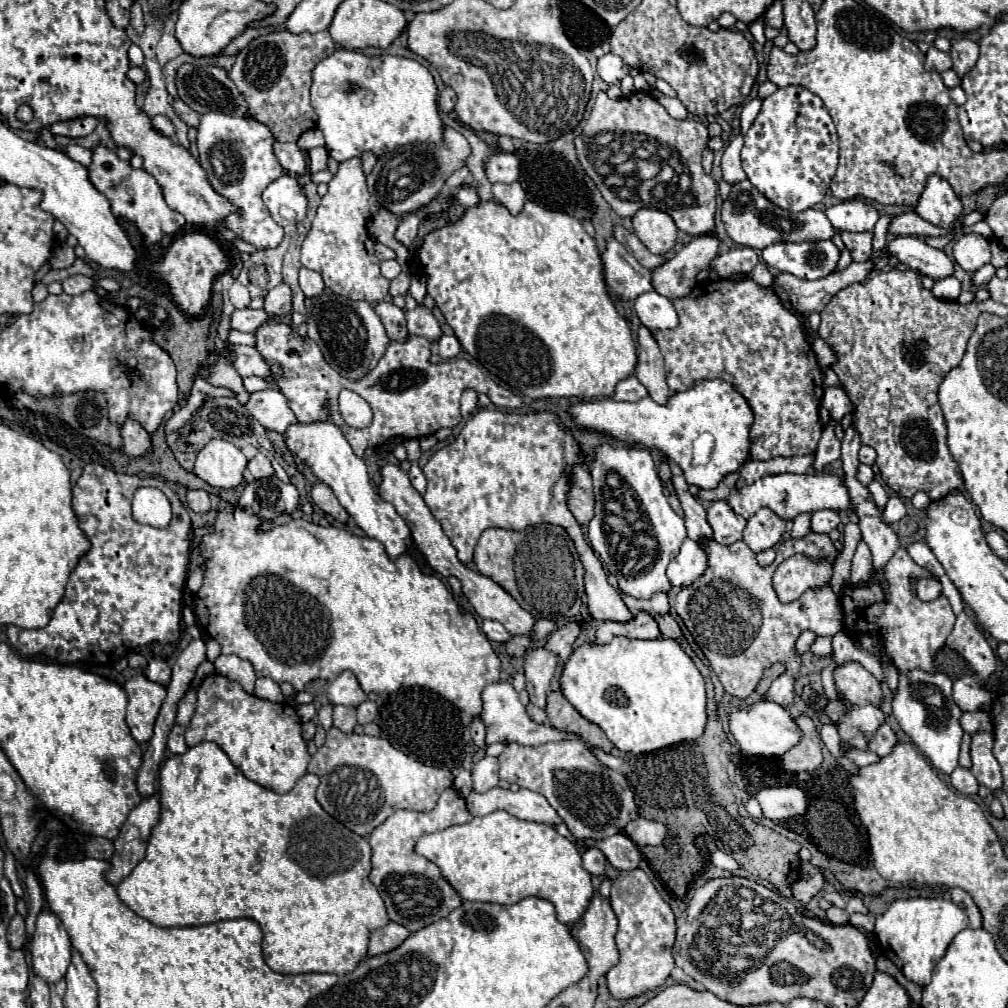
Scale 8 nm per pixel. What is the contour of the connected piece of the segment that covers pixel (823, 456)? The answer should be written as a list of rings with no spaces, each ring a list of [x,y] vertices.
[[[830,421],[828,427],[822,431],[822,439],[816,449],[816,461],[814,461],[814,471],[824,471],[826,465],[834,463],[840,459],[840,441],[834,435],[834,423]]]

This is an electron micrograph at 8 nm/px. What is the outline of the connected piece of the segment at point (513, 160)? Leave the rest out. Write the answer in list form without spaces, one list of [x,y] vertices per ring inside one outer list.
[[[490,153],[484,159],[484,171],[490,183],[514,183],[518,179],[520,157],[516,153]]]

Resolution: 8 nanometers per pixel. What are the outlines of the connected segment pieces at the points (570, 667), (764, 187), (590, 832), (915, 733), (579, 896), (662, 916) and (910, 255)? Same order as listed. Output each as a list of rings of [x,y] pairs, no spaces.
[[[616,637],[612,643],[584,643],[564,665],[560,675],[562,695],[570,705],[590,723],[598,725],[606,737],[620,749],[628,753],[650,753],[662,747],[674,745],[678,741],[694,741],[704,733],[706,725],[706,691],[704,677],[684,653],[684,649],[672,639],[638,641],[628,637]]]
[[[798,85],[766,97],[744,137],[742,167],[750,183],[776,207],[798,213],[818,205],[838,167],[838,135],[822,99]]]
[[[564,739],[536,747],[506,743],[498,763],[500,779],[518,783],[548,799],[552,809],[574,835],[574,841],[602,841],[624,831],[624,827],[636,817],[634,795],[624,775],[604,767],[580,739]]]
[[[920,669],[900,675],[900,685],[892,701],[892,713],[900,723],[902,731],[912,739],[912,743],[936,769],[950,775],[958,767],[958,751],[964,733],[958,723],[962,711],[952,701],[952,681],[948,675],[930,675]]]
[[[506,811],[474,817],[470,823],[424,835],[414,851],[436,863],[442,877],[464,901],[514,905],[526,897],[540,897],[556,907],[558,921],[576,923],[592,899],[592,877],[582,867],[578,847],[558,835],[554,827],[522,821]]]
[[[642,869],[620,873],[620,877],[612,883],[610,905],[618,919],[616,947],[620,951],[620,961],[606,975],[610,995],[614,999],[632,999],[646,991],[654,991],[664,985],[674,969],[672,945],[676,923],[670,905],[660,897]]]
[[[896,237],[890,241],[888,251],[900,259],[900,263],[928,275],[930,279],[938,281],[952,275],[952,261],[946,257],[944,251],[932,249],[920,237]]]

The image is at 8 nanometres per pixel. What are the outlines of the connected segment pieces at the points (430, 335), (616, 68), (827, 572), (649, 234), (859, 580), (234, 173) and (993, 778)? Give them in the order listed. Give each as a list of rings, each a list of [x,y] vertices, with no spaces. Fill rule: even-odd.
[[[416,307],[414,311],[406,311],[406,321],[410,335],[422,335],[428,341],[436,341],[442,335],[438,321],[426,307]]]
[[[606,53],[598,59],[598,75],[608,83],[618,83],[622,77],[626,77],[630,73],[630,67],[622,61],[622,57],[614,55],[614,53]]]
[[[796,553],[776,567],[772,585],[782,603],[792,603],[808,589],[828,587],[832,571],[834,563],[830,559],[810,559]]]
[[[640,209],[632,217],[632,225],[638,239],[654,255],[666,255],[670,249],[674,249],[678,227],[668,213],[656,209]]]
[[[864,541],[858,543],[856,547],[856,553],[854,553],[854,559],[852,559],[852,585],[862,585],[868,581],[870,577],[870,571],[872,571],[872,557],[870,557],[870,549]]]
[[[206,113],[198,125],[200,165],[206,169],[210,185],[242,209],[242,215],[230,215],[226,219],[226,227],[258,249],[278,247],[284,237],[284,229],[272,219],[260,197],[270,181],[284,175],[284,169],[272,153],[272,145],[274,139],[270,129],[256,119],[232,117],[226,113]]]
[[[976,731],[972,735],[970,771],[980,785],[988,787],[990,791],[996,791],[996,789],[1002,789],[1002,773],[996,757],[992,755],[992,741],[994,741],[994,735],[990,731]]]

